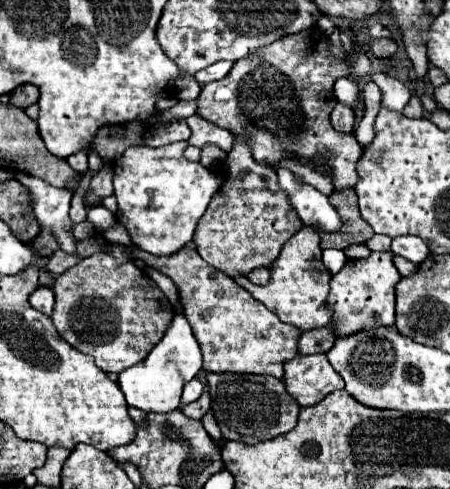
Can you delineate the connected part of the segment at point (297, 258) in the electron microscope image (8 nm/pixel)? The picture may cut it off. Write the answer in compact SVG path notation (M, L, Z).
M303 226L283 244L277 262L271 266L271 284L257 286L244 276L235 277L235 282L241 284L245 290L249 290L253 298L263 302L271 312L275 312L281 322L293 324L299 330L323 328L327 326L331 318L331 310L325 304L327 294L329 294L331 272L321 262L319 242L321 242L321 236L317 234L317 230Z

